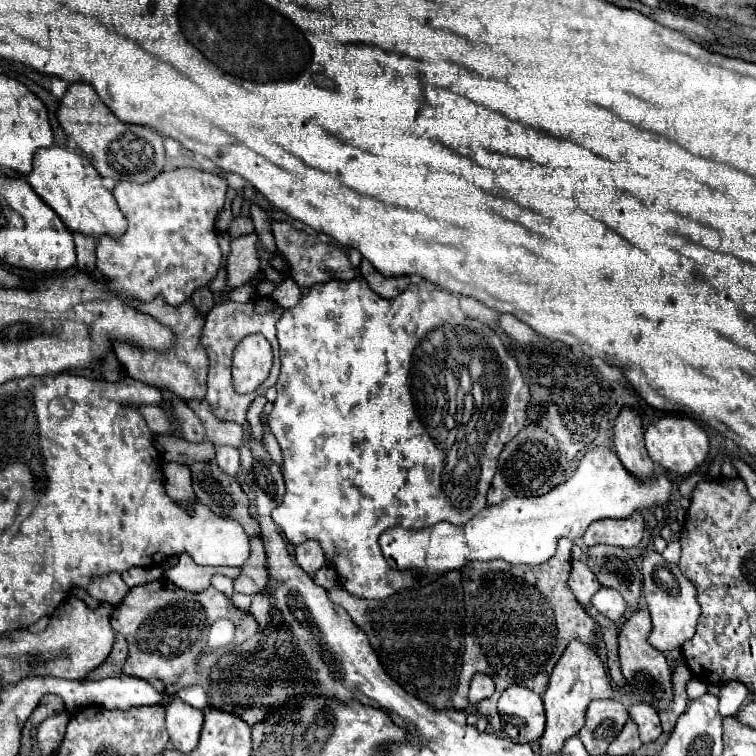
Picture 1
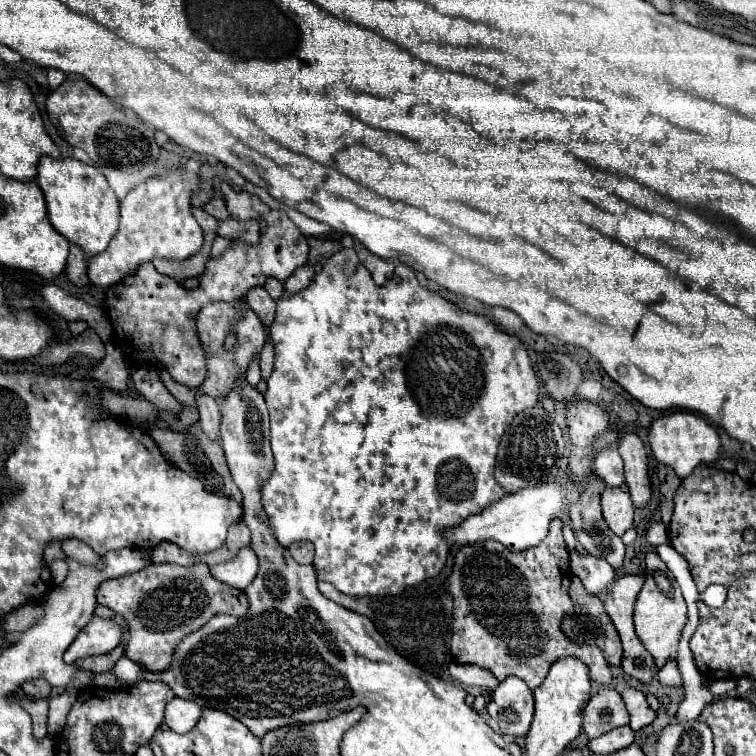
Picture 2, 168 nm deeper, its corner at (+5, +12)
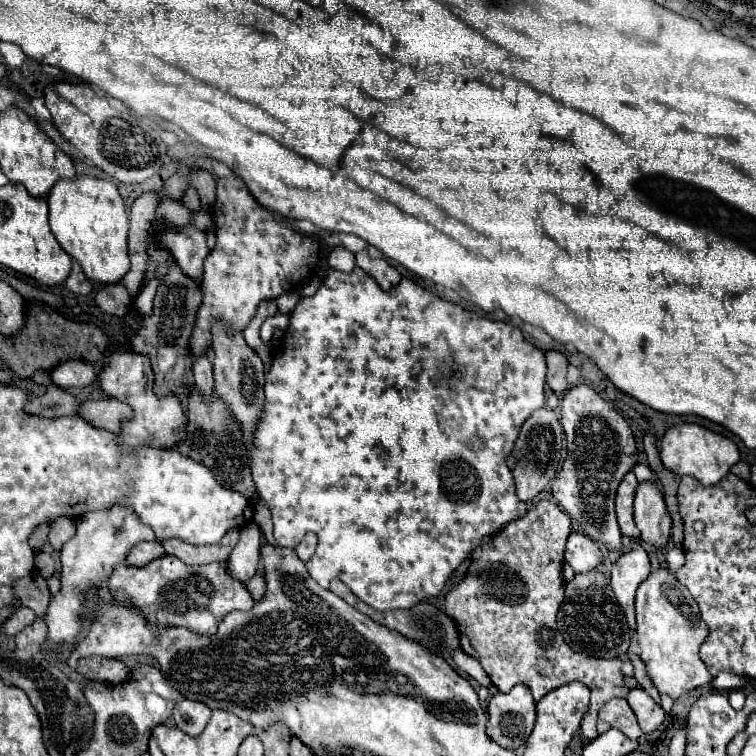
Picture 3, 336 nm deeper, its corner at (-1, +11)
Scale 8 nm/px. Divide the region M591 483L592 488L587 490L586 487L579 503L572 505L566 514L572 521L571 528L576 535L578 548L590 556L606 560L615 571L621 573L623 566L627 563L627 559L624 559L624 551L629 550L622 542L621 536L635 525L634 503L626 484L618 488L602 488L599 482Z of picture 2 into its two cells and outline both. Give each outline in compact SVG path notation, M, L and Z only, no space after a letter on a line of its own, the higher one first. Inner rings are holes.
M594 481L591 483L592 488L588 488L587 490L586 487L579 503L572 505L566 514L569 515L572 521L571 528L576 535L578 548L590 556L606 560L615 571L621 573L623 566L627 563L627 559L624 559L624 551L627 552L629 548L622 542L621 536L616 536L605 523L600 503L602 484Z
M626 484L618 488L602 488L601 512L608 528L622 536L635 523L635 507Z

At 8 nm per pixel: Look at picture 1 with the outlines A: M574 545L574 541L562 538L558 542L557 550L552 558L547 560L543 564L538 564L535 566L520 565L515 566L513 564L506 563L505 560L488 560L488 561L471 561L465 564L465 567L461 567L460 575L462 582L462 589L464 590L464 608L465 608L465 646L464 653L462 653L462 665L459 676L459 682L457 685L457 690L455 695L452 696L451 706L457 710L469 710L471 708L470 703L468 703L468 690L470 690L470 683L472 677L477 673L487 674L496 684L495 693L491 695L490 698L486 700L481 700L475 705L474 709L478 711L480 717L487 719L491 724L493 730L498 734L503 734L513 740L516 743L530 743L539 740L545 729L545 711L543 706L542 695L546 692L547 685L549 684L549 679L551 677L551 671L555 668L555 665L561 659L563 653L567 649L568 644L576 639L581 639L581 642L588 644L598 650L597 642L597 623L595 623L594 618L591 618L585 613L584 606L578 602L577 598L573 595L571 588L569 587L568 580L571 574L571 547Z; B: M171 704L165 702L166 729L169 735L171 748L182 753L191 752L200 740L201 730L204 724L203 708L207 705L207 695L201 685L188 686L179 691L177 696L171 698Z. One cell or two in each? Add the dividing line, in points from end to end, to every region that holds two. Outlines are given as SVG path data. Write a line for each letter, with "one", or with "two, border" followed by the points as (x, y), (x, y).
A: two, border (541, 695), (519, 684), (508, 687), (497, 701), (497, 714), (502, 731)
B: two, border (177, 697), (189, 703), (201, 709)

